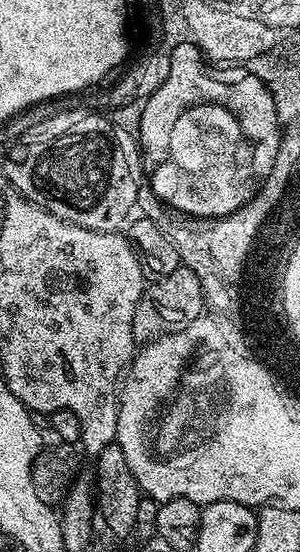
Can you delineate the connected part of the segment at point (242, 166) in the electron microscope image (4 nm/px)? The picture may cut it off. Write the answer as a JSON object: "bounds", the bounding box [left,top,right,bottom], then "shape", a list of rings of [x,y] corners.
{"bounds":[147,107,259,219],"shape":[[[213,107],[187,111],[185,117],[179,117],[163,157],[157,159],[155,171],[147,174],[155,195],[177,213],[194,213],[201,217],[197,219],[220,219],[246,205],[258,191],[251,187],[249,175],[259,173],[249,173],[247,151],[235,143],[239,137],[239,119],[240,116],[227,115]]]}

